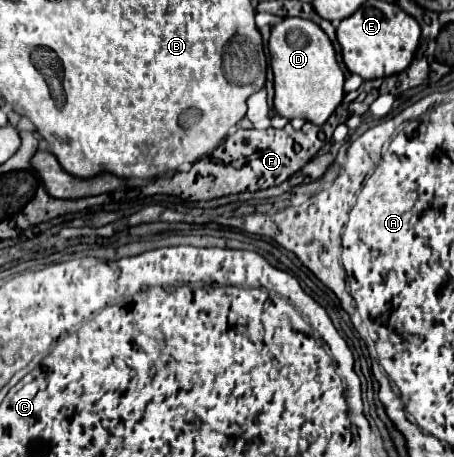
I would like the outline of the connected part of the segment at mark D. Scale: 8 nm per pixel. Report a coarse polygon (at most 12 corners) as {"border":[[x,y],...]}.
{"border":[[271,29],[275,111],[323,125],[345,97],[327,33]]}

